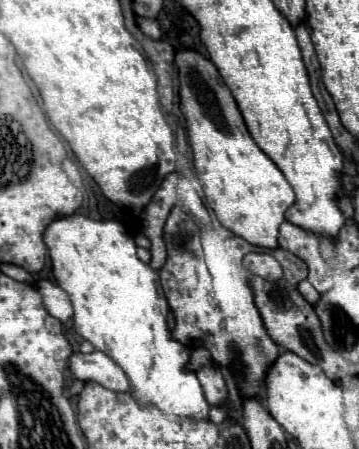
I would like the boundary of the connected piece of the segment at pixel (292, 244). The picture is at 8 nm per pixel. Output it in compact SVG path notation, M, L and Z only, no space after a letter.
M283 222L279 226L279 248L299 256L307 268L309 268L309 276L307 280L313 284L313 288L317 292L327 292L333 282L327 276L327 264L319 254L319 238L315 238L313 234L305 232L299 226L293 226L291 222Z

